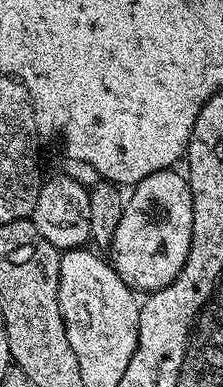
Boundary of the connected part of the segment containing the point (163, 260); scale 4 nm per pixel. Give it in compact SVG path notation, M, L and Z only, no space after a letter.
M168 170L149 174L130 192L121 222L117 222L117 234L113 234L109 260L116 274L136 293L150 294L169 286L189 256L193 238L191 187L182 171Z

